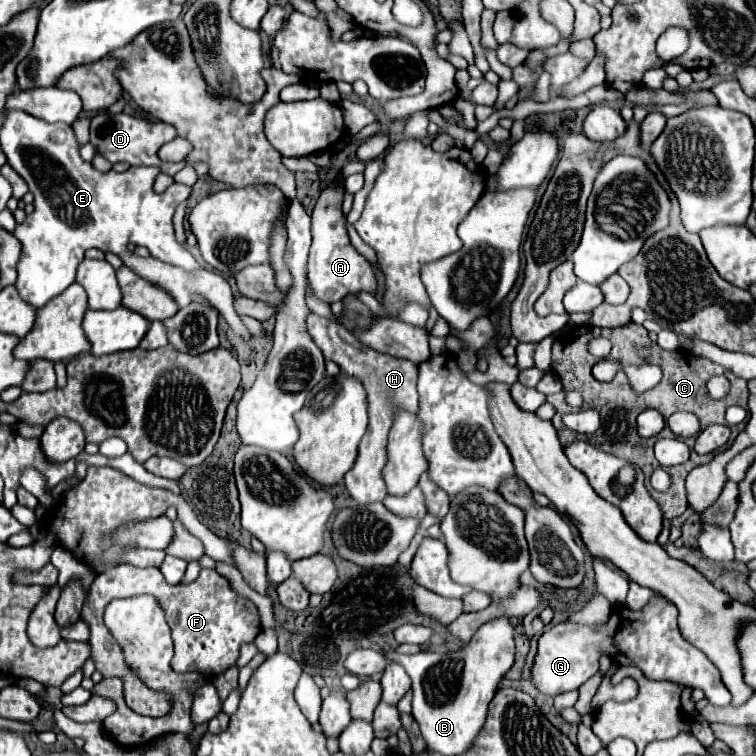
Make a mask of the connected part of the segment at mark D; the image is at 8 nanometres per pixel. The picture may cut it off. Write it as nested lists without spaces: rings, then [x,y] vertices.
[[[97,112],[91,118],[91,144],[97,146],[97,152],[103,154],[107,160],[115,162],[129,162],[131,166],[156,166],[161,172],[174,176],[185,166],[190,165],[185,160],[179,163],[167,163],[159,160],[157,150],[175,138],[175,128],[163,122],[149,122],[143,118],[135,118],[129,114],[109,114]]]

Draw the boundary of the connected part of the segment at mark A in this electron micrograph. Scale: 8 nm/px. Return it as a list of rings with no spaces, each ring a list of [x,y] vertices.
[[[341,176],[335,182],[329,182],[313,208],[313,222],[311,222],[311,236],[313,236],[313,244],[311,244],[311,252],[309,252],[309,260],[307,260],[307,274],[309,274],[309,282],[313,292],[327,304],[341,300],[343,296],[347,296],[349,292],[357,292],[357,290],[365,290],[369,294],[377,294],[377,280],[375,280],[375,272],[371,268],[371,264],[351,246],[349,242],[349,234],[347,234],[347,226],[345,226],[345,216],[341,212],[341,202],[343,202],[343,182]]]

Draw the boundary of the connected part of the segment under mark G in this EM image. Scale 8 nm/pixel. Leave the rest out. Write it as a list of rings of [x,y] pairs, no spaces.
[[[655,596],[643,610],[613,606],[607,622],[587,626],[577,622],[559,622],[539,638],[539,650],[533,666],[533,682],[545,696],[569,692],[587,682],[599,668],[601,654],[615,658],[619,666],[635,666],[651,680],[669,680],[681,686],[701,688],[713,706],[729,706],[731,694],[723,686],[719,670],[677,628],[677,610],[665,598]]]

